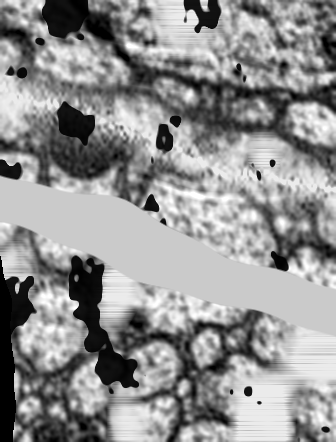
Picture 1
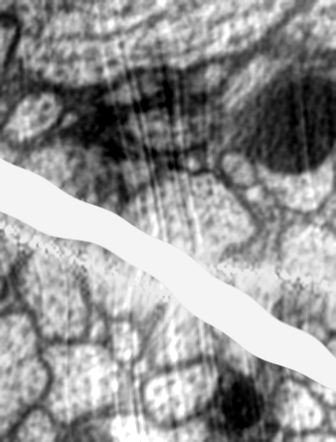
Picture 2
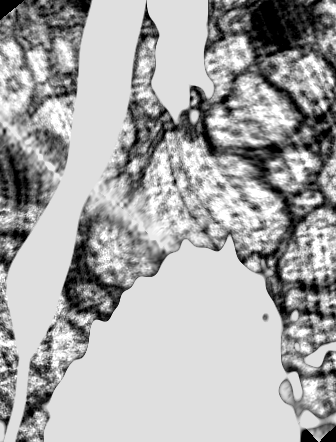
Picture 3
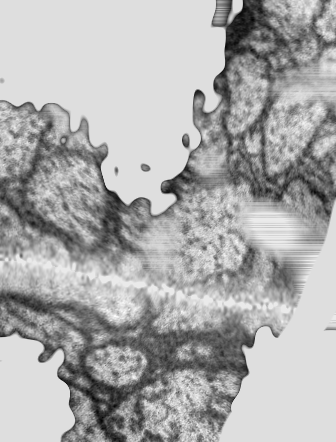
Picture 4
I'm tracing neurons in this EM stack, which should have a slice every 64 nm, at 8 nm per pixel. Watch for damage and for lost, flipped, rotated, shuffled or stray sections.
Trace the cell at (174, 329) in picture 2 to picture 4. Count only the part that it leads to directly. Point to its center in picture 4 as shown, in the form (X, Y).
(205, 147)

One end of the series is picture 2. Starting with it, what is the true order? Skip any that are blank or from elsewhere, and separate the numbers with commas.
2, 3, 4, 1

